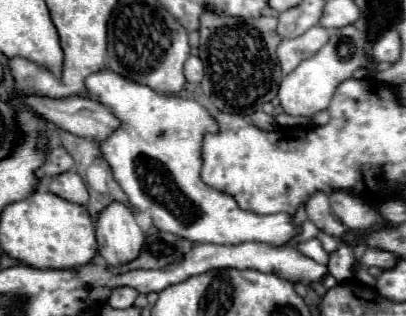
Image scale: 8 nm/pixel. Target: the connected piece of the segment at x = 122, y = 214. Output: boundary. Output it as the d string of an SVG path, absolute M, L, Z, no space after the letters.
M111 202L105 206L99 216L97 216L97 244L99 244L99 254L105 258L107 264L125 264L125 260L135 260L139 256L139 250L143 246L143 232L135 222L133 212L121 204L121 202Z

